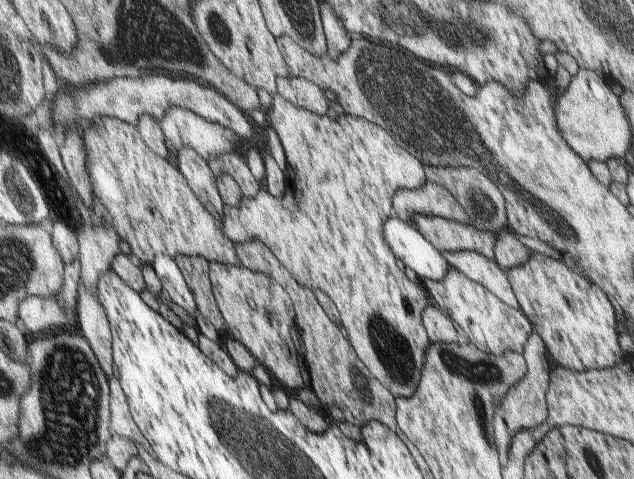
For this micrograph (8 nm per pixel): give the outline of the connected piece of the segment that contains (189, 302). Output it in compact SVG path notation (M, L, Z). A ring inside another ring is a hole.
M160 254L153 266L162 278L162 283L171 299L184 307L188 313L192 313L196 319L197 312L201 313L200 305L198 305L196 293L192 291L192 287L190 287L177 259Z

